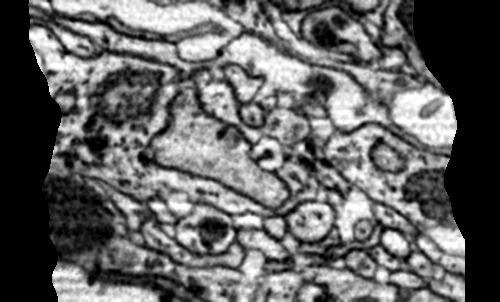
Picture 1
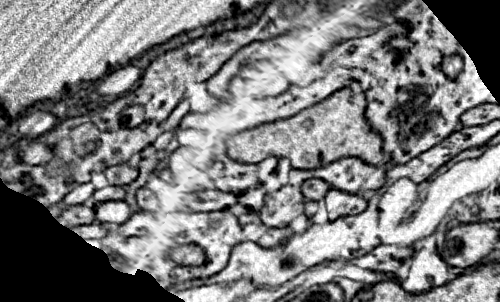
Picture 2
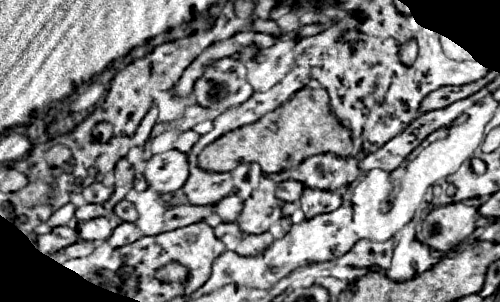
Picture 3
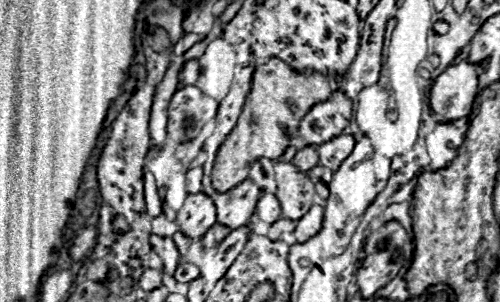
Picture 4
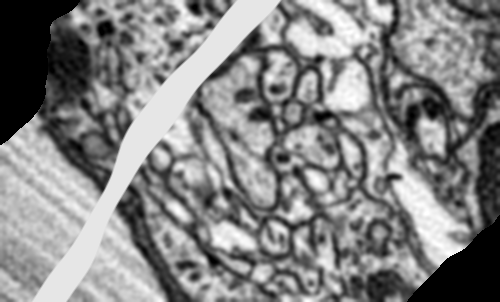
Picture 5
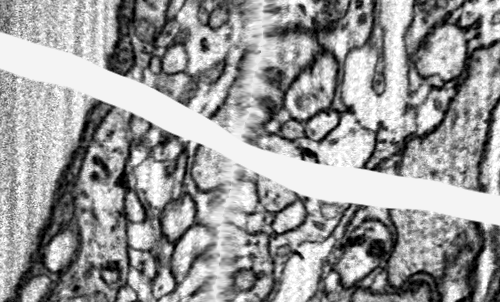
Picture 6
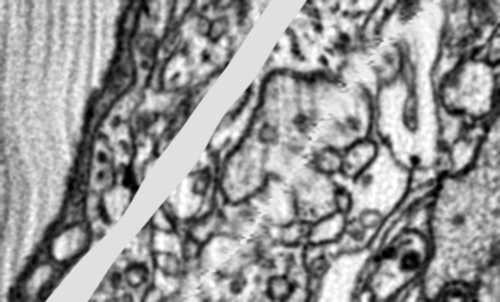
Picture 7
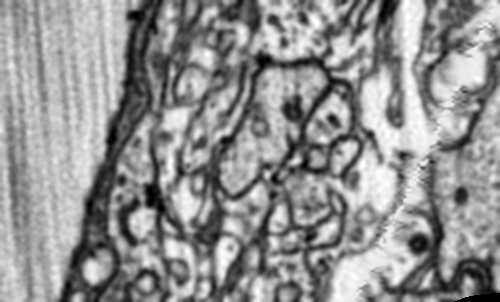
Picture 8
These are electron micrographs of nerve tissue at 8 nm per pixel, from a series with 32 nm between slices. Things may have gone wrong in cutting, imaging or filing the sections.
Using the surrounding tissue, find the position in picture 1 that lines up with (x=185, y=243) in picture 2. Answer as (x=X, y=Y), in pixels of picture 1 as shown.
(x=379, y=166)

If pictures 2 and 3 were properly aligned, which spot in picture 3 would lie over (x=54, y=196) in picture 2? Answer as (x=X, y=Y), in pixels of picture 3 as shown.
(x=36, y=220)

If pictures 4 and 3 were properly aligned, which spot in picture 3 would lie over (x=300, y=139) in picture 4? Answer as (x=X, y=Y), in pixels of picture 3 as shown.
(x=297, y=171)

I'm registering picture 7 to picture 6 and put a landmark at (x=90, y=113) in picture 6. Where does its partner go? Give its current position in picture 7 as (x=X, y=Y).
(x=92, y=103)

